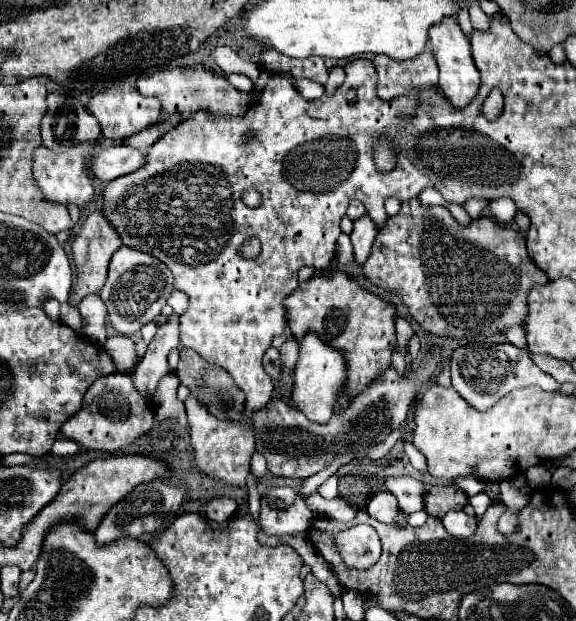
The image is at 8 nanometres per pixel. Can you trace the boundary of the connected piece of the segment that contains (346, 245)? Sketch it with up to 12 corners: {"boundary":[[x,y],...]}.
{"boundary":[[347,234],[337,240],[337,260],[347,264],[353,260],[353,248]]}

